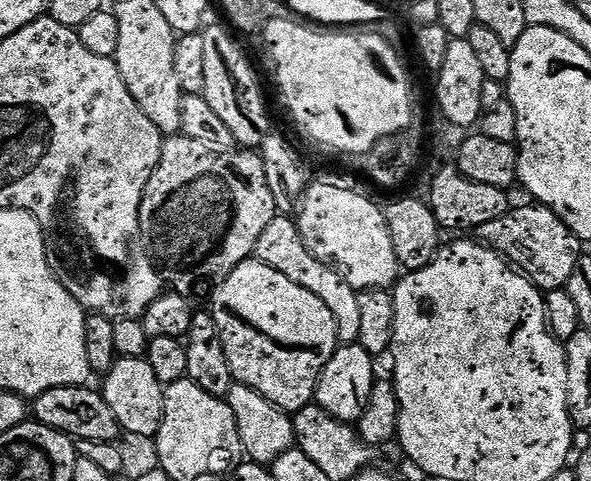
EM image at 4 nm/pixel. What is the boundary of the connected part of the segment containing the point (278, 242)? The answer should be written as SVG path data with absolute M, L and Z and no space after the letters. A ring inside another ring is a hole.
M277 214L269 226L265 226L261 238L257 238L254 259L260 260L265 266L273 266L277 274L285 274L289 282L297 282L297 286L305 286L309 294L317 294L329 310L333 310L333 318L337 322L337 334L340 345L356 343L361 334L361 313L357 298L359 292L343 277L338 268L327 263L326 260L318 260L311 253L307 241L301 238L299 225L294 219L291 220L283 214Z

